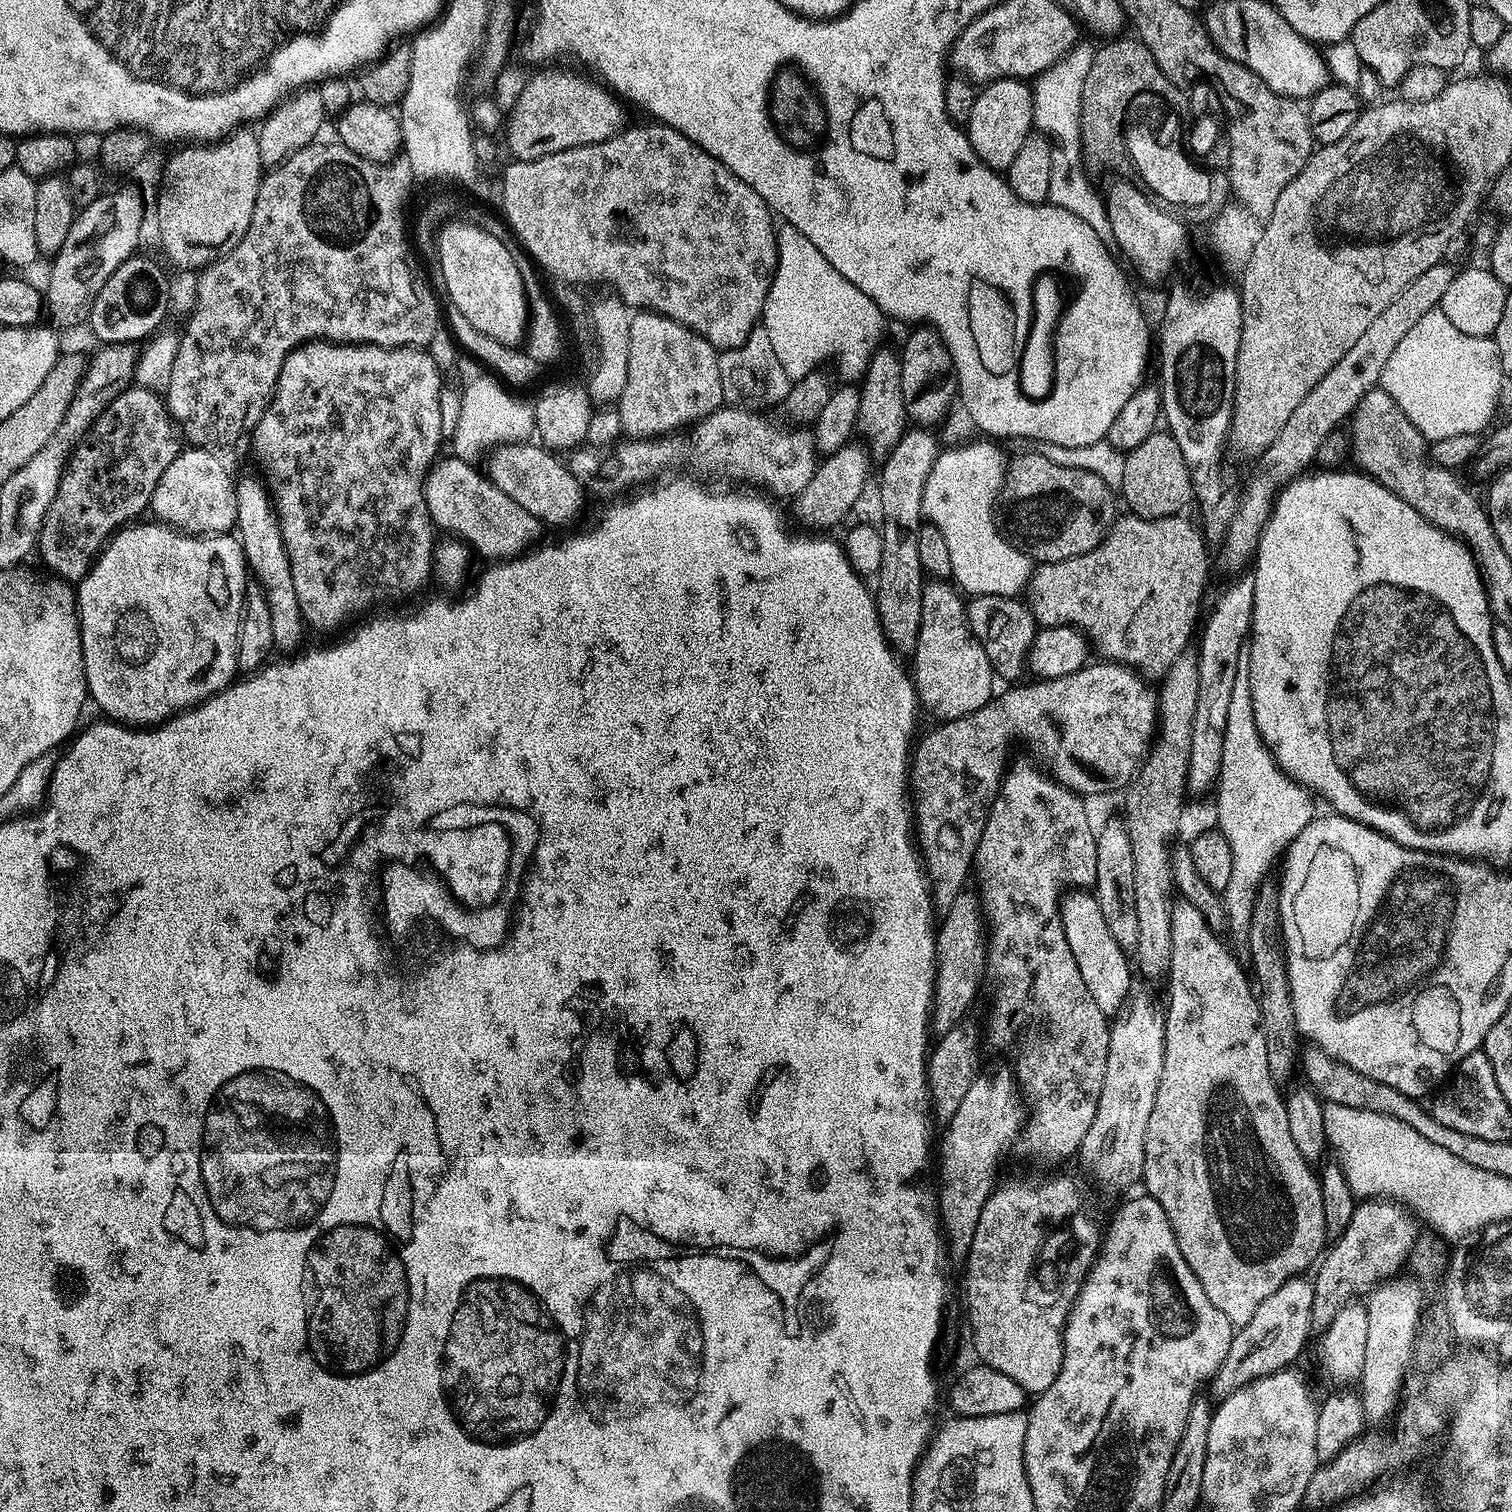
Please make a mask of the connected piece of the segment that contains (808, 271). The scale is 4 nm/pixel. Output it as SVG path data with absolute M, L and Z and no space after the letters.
M781 223L776 228L776 273L772 275L772 285L764 303L762 327L769 338L769 347L773 359L782 371L788 375L789 381L797 382L817 371L823 360L836 356L836 364L845 376L845 381L856 382L864 375L868 363L877 355L876 339L880 336L881 317L875 305L861 294L850 282L846 282L822 258L818 246L810 242L794 226Z

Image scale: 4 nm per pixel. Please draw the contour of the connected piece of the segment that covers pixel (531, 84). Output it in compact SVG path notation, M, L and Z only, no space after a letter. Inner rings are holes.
M540 72L532 76L524 84L524 89L516 96L512 104L512 112L507 113L506 127L503 129L504 144L512 155L513 161L525 164L541 160L547 156L558 154L562 150L570 150L587 144L600 144L612 136L619 136L624 124L625 105L611 91L603 87L595 88L576 76L567 76L564 72Z

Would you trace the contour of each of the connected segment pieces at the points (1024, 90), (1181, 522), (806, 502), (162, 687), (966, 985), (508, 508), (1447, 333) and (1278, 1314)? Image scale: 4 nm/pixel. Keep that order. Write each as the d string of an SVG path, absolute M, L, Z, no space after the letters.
M996 80L992 84L983 85L977 92L980 93L976 101L970 104L966 112L968 142L979 163L993 170L1007 170L1018 150L1029 143L1028 132L1033 131L1032 92L1022 80Z
M1131 514L1125 517L1125 520L1117 519L1114 526L1107 529L1094 550L1062 562L1039 565L1028 580L1026 604L1031 619L1037 625L1040 623L1041 629L1075 628L1084 634L1101 661L1123 664L1144 678L1162 678L1178 654L1189 647L1188 639L1191 636L1193 639L1198 624L1196 611L1200 608L1204 583L1208 580L1206 540L1201 529L1184 520L1183 515L1161 520L1141 520Z
M845 442L843 445L841 445L841 447L840 447L840 449L838 449L838 451L825 455L823 457L823 459L821 459L821 460L824 460L824 461L821 462L820 469L818 469L816 473L813 471L811 473L811 475L809 475L808 481L806 482L806 486L802 486L801 488L798 489L798 491L795 493L797 495L796 501L794 501L792 504L792 512L794 515L796 515L797 522L800 524L805 524L805 526L808 527L808 528L806 528L808 530L816 530L816 529L812 529L812 528L832 528L832 527L834 527L835 524L838 523L839 520L842 519L843 516L846 515L847 512L850 511L851 508L854 507L855 504L859 502L860 495L862 495L864 492L864 482L868 478L868 464L870 465L870 453L869 453L867 447L865 447L865 445L863 443L857 442L857 444L851 444L851 442Z
M136 522L131 526L124 526L119 529L105 543L102 551L97 555L93 565L88 570L87 576L79 581L78 591L76 592L76 602L80 613L80 637L82 638L82 658L84 659L84 673L86 674L86 682L88 683L88 695L91 703L96 703L102 711L105 712L107 719L112 722L119 722L125 726L155 726L163 724L165 720L172 719L173 716L190 708L195 708L197 704L201 704L204 700L209 700L215 692L221 692L223 688L233 683L234 677L237 675L236 667L236 651L238 650L238 630L240 629L240 617L244 611L244 602L246 599L246 587L244 583L250 580L250 573L247 564L244 563L244 546L239 539L232 534L185 534L175 528L169 528L167 524L159 522L151 522L152 524L140 524L144 522Z
M968 894L947 909L948 921L939 925L936 937L936 982L932 985L932 1010L930 1013L930 1028L933 1033L949 1032L954 1021L968 1008L968 1003L976 994L980 984L982 970L986 968L986 924L981 916L981 907Z
M437 459L424 478L424 501L433 525L444 534L459 538L475 555L477 552L480 556L489 556L492 562L507 562L527 553L541 539L540 521L522 510L514 498L506 498L481 473L480 477L469 461L447 459Z
M1435 308L1430 310L1430 314L1422 314L1414 330L1410 330L1410 334L1406 334L1406 338L1394 346L1394 354L1390 354L1390 362L1386 362L1380 375L1379 387L1396 403L1398 410L1402 410L1402 414L1425 441L1443 442L1459 435L1483 433L1500 400L1500 380L1502 373L1496 360L1495 343L1488 338L1460 333L1446 318L1446 314L1440 308Z
M1297 1278L1288 1281L1276 1290L1258 1310L1246 1326L1235 1329L1230 1350L1226 1350L1226 1362L1210 1381L1210 1389L1217 1401L1227 1399L1232 1392L1245 1388L1255 1380L1275 1372L1283 1372L1295 1362L1308 1336L1308 1326L1314 1322L1314 1294L1316 1289L1311 1279Z

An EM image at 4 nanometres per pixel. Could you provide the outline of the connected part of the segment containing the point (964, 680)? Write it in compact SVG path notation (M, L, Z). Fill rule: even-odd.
M932 582L936 584L932 584L929 586L928 589L924 592L924 608L922 604L922 611L919 613L918 616L918 631L916 634L916 639L914 641L914 647L916 647L916 653L912 656L912 672L910 668L910 676L911 679L914 681L914 687L916 689L916 699L918 701L919 707L921 709L924 708L926 711L929 712L930 715L933 716L934 719L938 720L936 722L951 722L954 720L961 720L964 717L971 716L973 712L977 712L980 708L984 707L985 704L988 703L989 700L993 699L994 691L992 692L992 676L988 673L986 667L988 667L985 663L981 662L981 659L977 656L977 658L972 654L971 650L967 648L964 644L959 644L960 636L958 633L955 632L955 628L959 626L961 627L962 624L962 617L965 615L966 608L965 605L962 603L960 605L961 597L957 595L955 591L951 587L950 589L944 585L944 582Z

